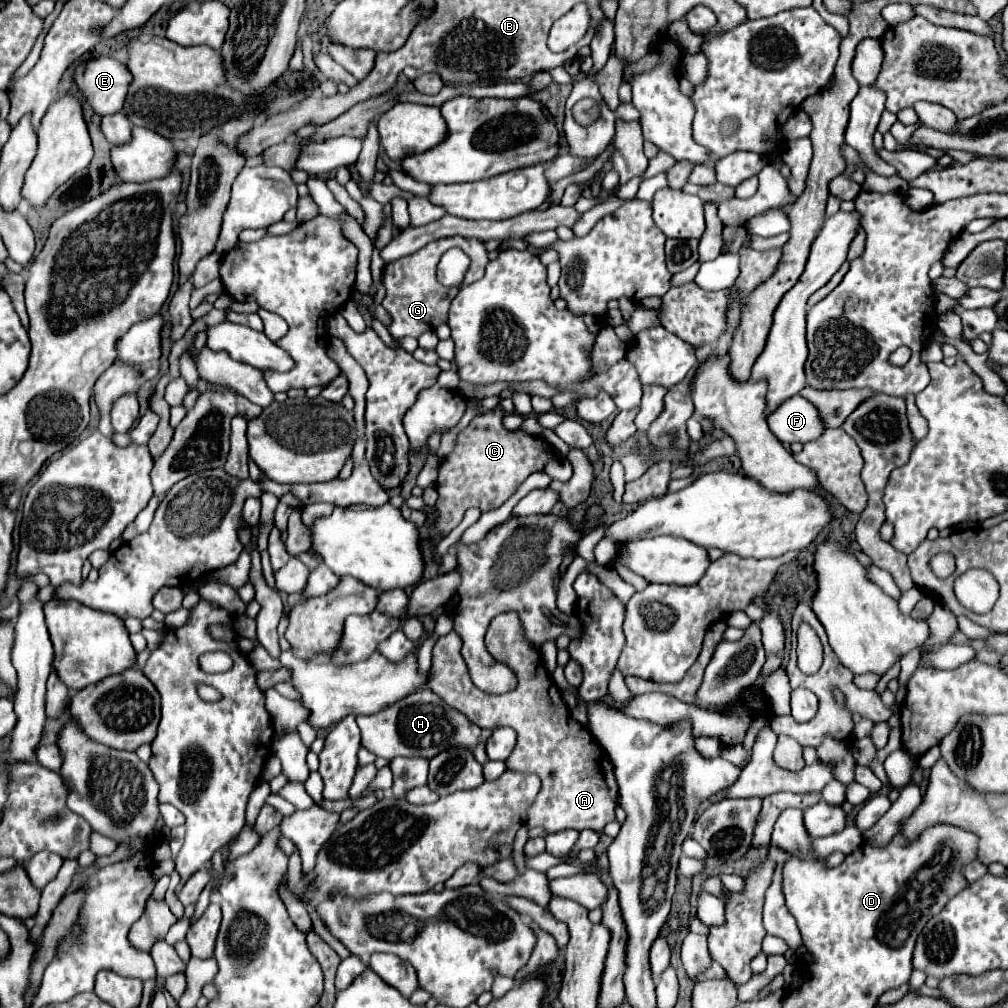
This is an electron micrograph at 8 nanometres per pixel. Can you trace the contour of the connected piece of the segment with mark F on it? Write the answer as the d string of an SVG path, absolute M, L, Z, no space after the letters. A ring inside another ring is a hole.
M802 395L790 397L774 413L770 413L768 427L786 445L814 441L826 429L818 409Z

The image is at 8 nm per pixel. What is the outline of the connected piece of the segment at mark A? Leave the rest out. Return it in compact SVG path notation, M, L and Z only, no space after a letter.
M502 613L490 623L486 647L490 655L496 655L498 661L510 665L518 675L518 687L512 693L488 695L472 683L460 653L462 639L454 631L440 637L434 645L432 681L428 681L428 687L478 727L512 727L516 731L516 747L506 759L506 769L536 773L542 781L540 793L528 811L528 829L542 827L546 833L566 829L602 831L604 825L616 817L614 807L618 803L618 785L612 773L612 763L606 759L606 751L590 735L588 727L572 717L560 689L544 667L542 653L524 637L518 613Z

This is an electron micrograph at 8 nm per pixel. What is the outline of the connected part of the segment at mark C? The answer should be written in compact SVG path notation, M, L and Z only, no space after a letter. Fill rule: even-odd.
M500 407L480 413L472 423L458 433L456 445L448 457L440 463L436 491L438 491L438 523L440 533L450 533L464 517L466 509L478 507L480 511L490 511L500 507L518 485L532 473L544 471L546 463L556 459L556 451L550 443L538 435L526 431L510 431L502 425L504 411Z

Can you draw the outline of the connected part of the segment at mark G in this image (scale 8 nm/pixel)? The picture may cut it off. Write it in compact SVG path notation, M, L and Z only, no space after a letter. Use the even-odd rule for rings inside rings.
M444 237L438 241L432 241L426 247L422 247L420 251L408 255L408 257L400 257L386 265L386 277L384 277L386 299L382 301L382 307L388 311L390 321L392 321L386 327L392 335L392 339L400 341L404 337L418 337L420 333L434 331L438 325L446 323L450 303L458 295L458 289L436 289L436 265L450 247L458 247L470 257L470 267L466 271L462 285L470 285L470 283L478 281L484 275L484 269L488 263L488 251L486 251L484 243L464 239L464 237Z

